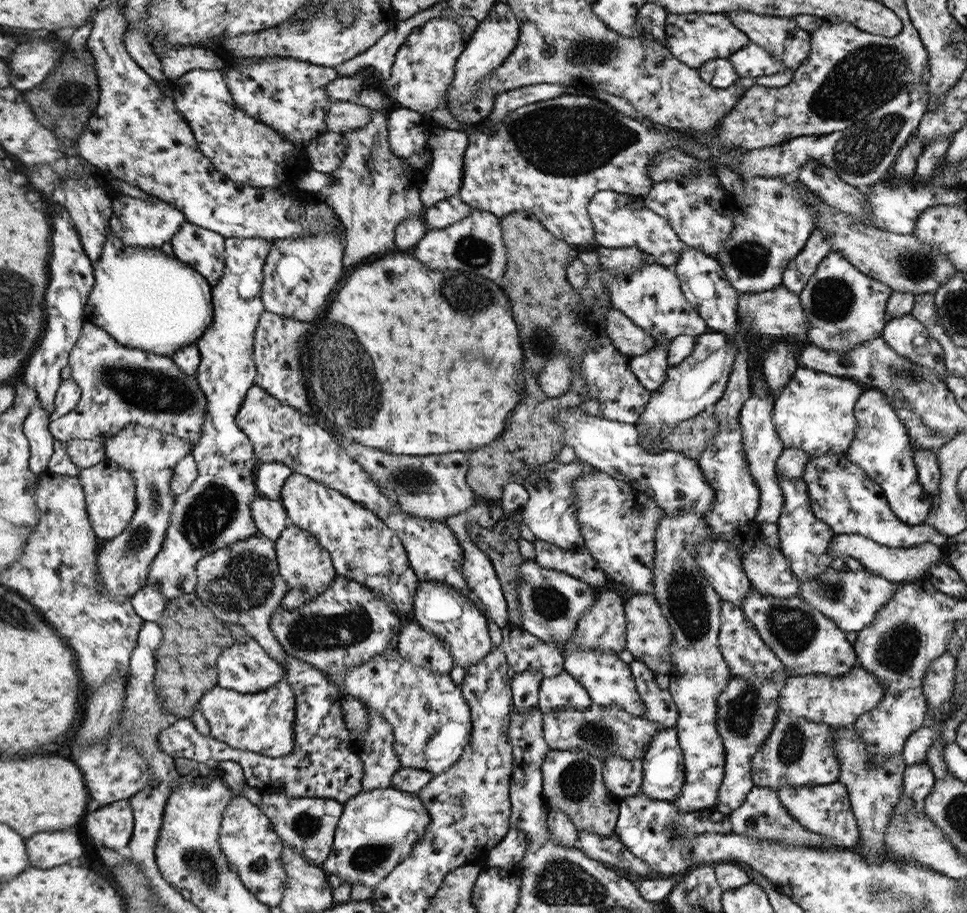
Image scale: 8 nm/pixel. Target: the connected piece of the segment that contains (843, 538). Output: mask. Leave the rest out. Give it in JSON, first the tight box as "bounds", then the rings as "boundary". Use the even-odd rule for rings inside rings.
{"bounds":[831,534,946,583],"boundary":[[[835,534],[831,543],[831,553],[833,557],[854,557],[854,560],[858,560],[863,564],[866,571],[894,583],[912,582],[920,578],[925,579],[927,570],[933,564],[945,561],[946,557],[946,554],[941,551],[941,547],[932,544],[932,542],[924,542],[924,544],[918,544],[918,546],[911,546],[910,548],[888,548],[888,546],[882,546],[861,534]]]}

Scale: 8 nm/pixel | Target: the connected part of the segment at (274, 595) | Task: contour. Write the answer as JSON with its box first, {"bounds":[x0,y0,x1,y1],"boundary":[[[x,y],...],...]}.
{"bounds":[195,534,290,672],"boundary":[[[258,534],[229,544],[201,559],[196,566],[196,573],[195,595],[218,618],[247,628],[262,649],[287,672],[286,653],[270,628],[273,614],[279,612],[290,589],[280,573],[275,542]]]}

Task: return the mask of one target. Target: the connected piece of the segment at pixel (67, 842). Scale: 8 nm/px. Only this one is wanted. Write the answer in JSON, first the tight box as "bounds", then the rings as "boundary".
{"bounds":[28,832,85,868],"boundary":[[[42,832],[28,840],[32,866],[38,868],[52,868],[68,862],[76,866],[85,858],[82,846],[76,832]]]}

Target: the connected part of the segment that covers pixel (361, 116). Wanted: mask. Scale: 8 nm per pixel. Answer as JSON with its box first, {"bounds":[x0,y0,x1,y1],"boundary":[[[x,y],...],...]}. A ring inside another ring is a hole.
{"bounds":[326,100,374,133],"boundary":[[[333,100],[326,118],[327,130],[346,133],[365,127],[371,122],[374,112],[357,101]]]}

